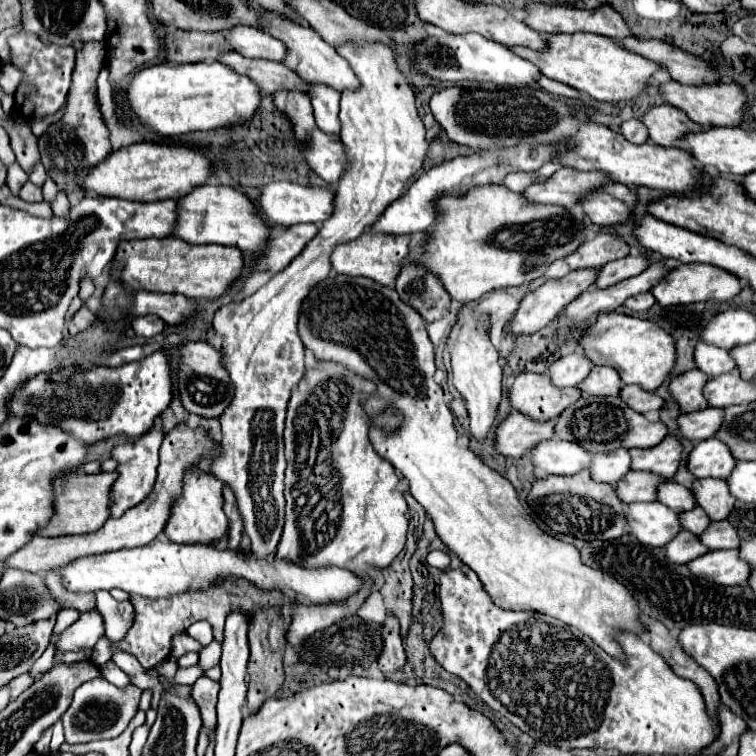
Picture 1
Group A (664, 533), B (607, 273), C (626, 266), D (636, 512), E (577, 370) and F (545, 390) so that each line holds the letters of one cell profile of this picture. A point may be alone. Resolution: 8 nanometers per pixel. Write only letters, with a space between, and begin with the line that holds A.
A D
B C
E
F

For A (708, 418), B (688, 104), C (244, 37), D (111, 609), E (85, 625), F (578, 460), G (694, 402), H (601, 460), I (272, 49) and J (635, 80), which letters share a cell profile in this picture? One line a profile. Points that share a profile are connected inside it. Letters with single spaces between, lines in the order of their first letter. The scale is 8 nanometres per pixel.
A
B
C I
D
E
F
G
H
J

